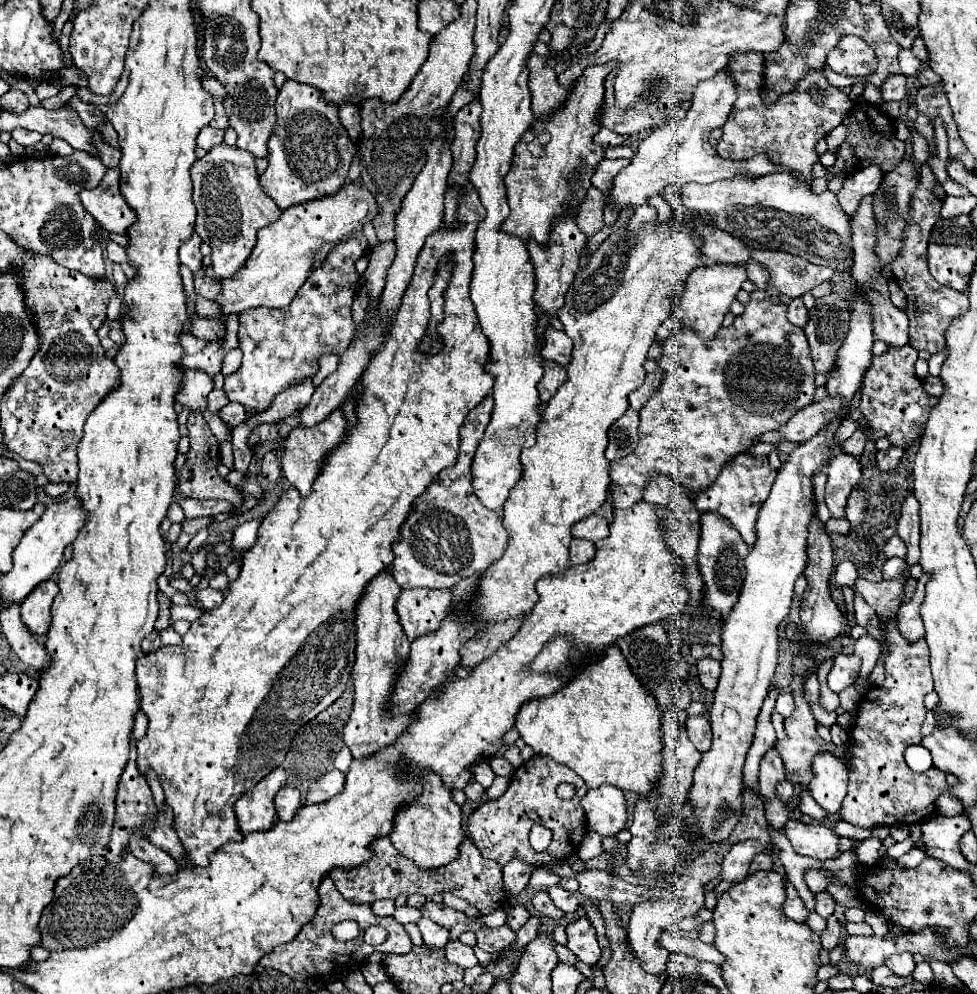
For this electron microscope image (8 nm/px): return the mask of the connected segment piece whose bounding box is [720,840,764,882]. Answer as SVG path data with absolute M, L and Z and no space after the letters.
M756 840L738 842L732 846L728 856L722 862L722 880L726 882L740 882L748 876L748 866L756 854L760 854L764 848Z

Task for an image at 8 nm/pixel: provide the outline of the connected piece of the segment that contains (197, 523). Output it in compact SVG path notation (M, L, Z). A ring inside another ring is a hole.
M196 518L196 520L184 520L182 522L184 528L182 528L182 534L178 538L178 546L180 548L186 548L186 544L192 540L192 536L196 532L200 532L202 528L210 528L214 524L214 518Z

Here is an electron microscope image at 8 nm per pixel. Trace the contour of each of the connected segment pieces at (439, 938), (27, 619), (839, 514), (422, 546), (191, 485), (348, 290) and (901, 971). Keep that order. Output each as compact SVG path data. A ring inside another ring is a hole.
M420 918L418 920L418 928L422 932L422 938L424 938L424 944L428 946L436 946L436 948L444 948L450 934L444 926L438 926L436 922L428 920L428 918Z
M46 580L34 588L22 604L22 620L34 636L42 636L50 626L50 606L54 596L60 592L54 580Z
M836 452L828 462L828 482L826 482L826 504L832 518L844 518L844 508L848 494L862 478L862 462L854 456Z
M486 396L464 420L460 428L460 456L456 466L442 470L432 486L426 488L424 496L418 496L412 512L400 526L400 540L394 542L394 562L392 574L402 588L436 588L450 590L460 580L472 574L486 572L492 562L496 562L508 544L508 532L500 522L500 516L480 504L470 482L470 466L474 452L488 426L494 400Z
M192 412L188 418L188 432L190 432L190 450L186 454L186 464L180 470L180 478L178 478L178 488L184 496L190 498L212 498L212 500L228 500L234 510L238 510L244 504L244 496L238 488L228 486L216 472L216 462L220 462L220 452L218 452L218 440L212 434L208 422L204 420L204 416L200 416L198 412Z
M360 232L354 236L354 242L338 244L338 248L334 248L328 254L326 262L320 264L320 268L316 268L316 272L308 276L308 280L294 296L292 304L288 304L288 308L254 308L252 312L244 312L244 316L240 316L238 346L244 354L242 364L234 374L224 378L224 392L230 398L230 402L244 404L248 412L250 410L262 412L272 404L278 392L286 390L290 384L300 382L306 376L314 376L318 372L318 358L322 354L342 354L348 348L352 334L356 330L352 322L353 299L362 282L354 268L354 262L364 256L366 248L368 248L368 242Z
M902 952L902 954L894 954L886 966L896 974L896 976L910 976L916 962L914 962L914 956L910 952Z

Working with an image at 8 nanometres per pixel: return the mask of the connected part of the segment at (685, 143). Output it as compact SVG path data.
M718 72L714 78L704 80L696 86L694 98L692 98L692 108L688 110L684 120L668 120L666 126L656 128L642 144L638 144L638 150L632 158L632 162L618 172L618 176L612 182L610 192L606 194L606 206L616 208L622 212L624 208L636 208L640 204L646 204L648 198L662 194L666 186L682 186L686 182L700 182L700 184L710 184L716 180L724 178L734 178L740 174L746 176L762 176L770 172L784 172L782 166L772 164L766 156L754 156L750 160L740 160L740 162L730 162L718 158L714 148L708 144L710 130L722 128L726 118L730 116L732 104L736 100L736 90L734 82L730 76L724 72Z

